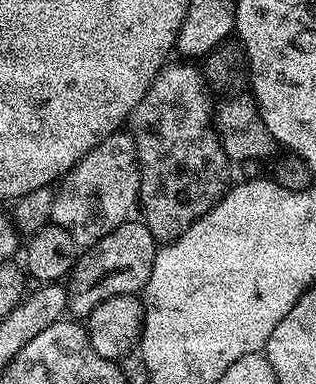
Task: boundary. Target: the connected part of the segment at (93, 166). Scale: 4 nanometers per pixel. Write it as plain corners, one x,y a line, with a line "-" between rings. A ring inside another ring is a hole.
115,134
104,138
96,150
92,150
71,172
66,173
54,193
51,221
59,224
68,234
72,234
79,249
85,250
91,244
100,242
131,219
138,204
138,181
140,169
136,155
136,144
129,135

